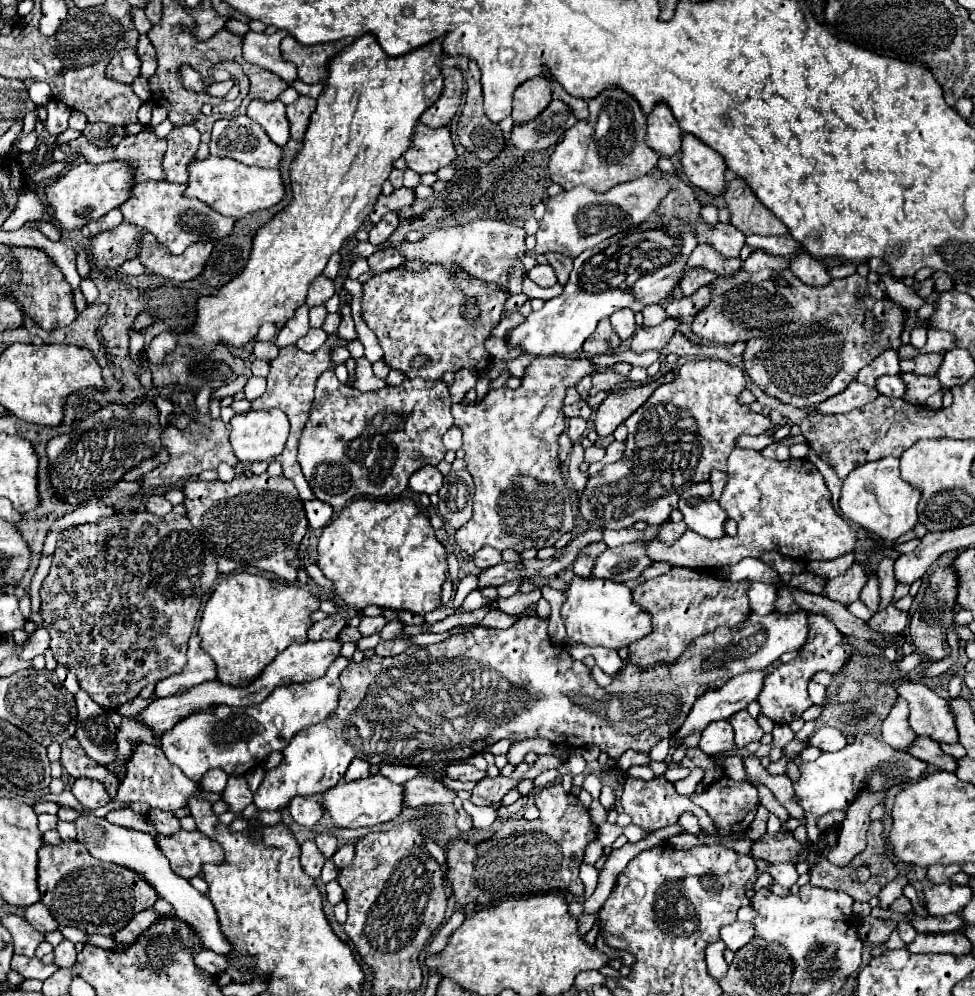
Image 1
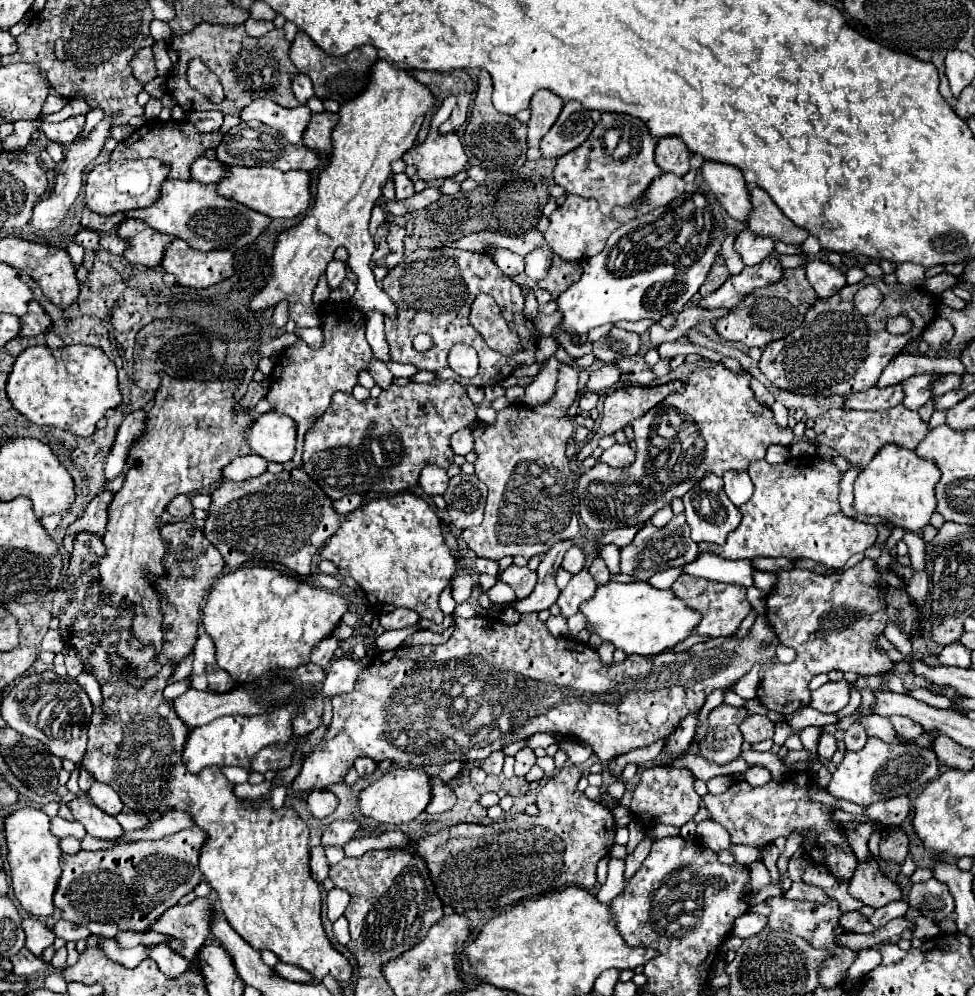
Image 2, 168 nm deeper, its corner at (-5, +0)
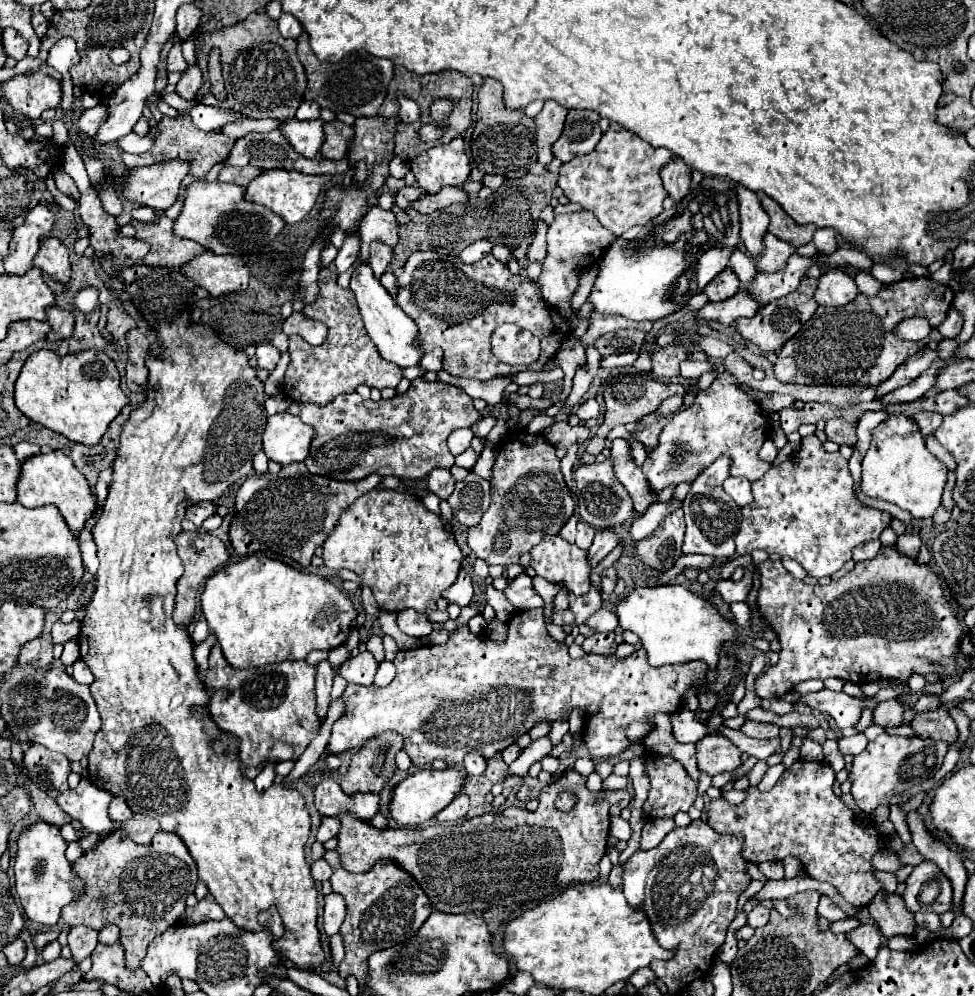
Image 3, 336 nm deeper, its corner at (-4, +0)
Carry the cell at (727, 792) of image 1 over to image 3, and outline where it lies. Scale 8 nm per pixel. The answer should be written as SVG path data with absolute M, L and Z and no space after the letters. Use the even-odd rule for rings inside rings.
M796 760L778 780L780 790L760 792L758 788L748 788L748 800L736 808L732 808L724 798L712 800L708 810L708 824L720 834L736 834L744 836L744 858L752 862L752 858L764 858L770 862L782 862L786 856L794 856L802 862L808 876L820 882L832 884L840 896L852 906L866 906L870 900L884 890L884 884L876 880L872 856L884 848L884 836L876 830L874 822L856 818L854 810L848 808L840 796L834 794L834 770L826 762L806 762Z

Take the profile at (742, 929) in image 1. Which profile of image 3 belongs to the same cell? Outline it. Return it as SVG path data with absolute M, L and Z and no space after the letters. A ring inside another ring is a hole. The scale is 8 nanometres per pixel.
M758 904L758 906L754 906L754 910L748 914L748 924L750 924L752 928L760 928L760 926L764 926L764 924L768 922L768 918L770 918L770 910L764 908L762 904Z

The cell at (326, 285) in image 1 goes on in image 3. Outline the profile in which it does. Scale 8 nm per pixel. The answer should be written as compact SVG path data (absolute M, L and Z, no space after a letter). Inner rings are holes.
M358 232L348 234L342 248L340 248L340 252L338 252L338 256L336 256L336 260L334 260L340 274L346 272L354 264L356 256L358 256L358 250L360 250L360 234Z

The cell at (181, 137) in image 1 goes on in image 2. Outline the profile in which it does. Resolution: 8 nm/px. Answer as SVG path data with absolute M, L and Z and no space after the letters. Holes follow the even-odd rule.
M199 156L193 160L191 164L191 180L197 180L197 182L217 182L221 178L221 172L223 172L223 164L219 160L209 160L205 156Z

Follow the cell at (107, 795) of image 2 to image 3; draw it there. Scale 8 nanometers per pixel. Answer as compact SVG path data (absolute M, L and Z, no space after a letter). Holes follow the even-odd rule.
M116 796L116 798L112 800L108 812L110 812L112 820L116 820L116 822L126 822L128 818L132 818L132 810L128 808L128 804L126 804L120 796Z

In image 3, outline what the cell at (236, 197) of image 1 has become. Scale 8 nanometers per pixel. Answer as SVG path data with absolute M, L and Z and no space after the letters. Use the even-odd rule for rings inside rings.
M266 170L260 174L252 184L246 188L246 198L256 204L264 204L272 212L284 218L286 224L296 224L300 222L316 204L322 186L330 182L330 176L310 176L310 174L300 174L296 170Z

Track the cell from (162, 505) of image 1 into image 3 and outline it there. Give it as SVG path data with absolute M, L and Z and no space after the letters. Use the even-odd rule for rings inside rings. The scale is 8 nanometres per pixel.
M202 502L202 504L198 504L198 506L192 506L192 508L188 508L188 520L190 522L194 522L194 526L202 526L202 522L206 520L206 518L210 518L210 516L214 516L216 514L216 504L214 502Z

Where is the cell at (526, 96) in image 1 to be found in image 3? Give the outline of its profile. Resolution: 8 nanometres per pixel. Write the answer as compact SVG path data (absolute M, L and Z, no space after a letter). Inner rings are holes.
M554 100L544 102L542 112L534 118L536 120L536 144L538 144L538 162L542 166L548 166L554 160L552 154L552 144L560 138L562 128L564 128L564 120L566 120L566 108L560 108L560 104L556 104Z

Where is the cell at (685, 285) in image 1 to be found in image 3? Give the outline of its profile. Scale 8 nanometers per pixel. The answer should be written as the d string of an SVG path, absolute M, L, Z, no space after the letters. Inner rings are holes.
M726 268L724 272L720 272L720 276L716 276L716 280L712 280L712 284L708 284L708 288L704 288L704 294L708 296L710 302L718 302L728 300L738 290L740 290L738 276L734 274L732 268Z

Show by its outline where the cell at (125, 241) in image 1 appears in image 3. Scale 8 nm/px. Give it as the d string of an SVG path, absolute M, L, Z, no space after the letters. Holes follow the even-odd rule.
M156 210L156 218L148 224L136 220L132 220L132 224L136 226L136 238L148 240L148 244L152 244L148 256L144 258L144 264L180 268L192 258L204 254L204 248L200 244L186 238L178 238L174 234L174 222L166 218L164 212Z

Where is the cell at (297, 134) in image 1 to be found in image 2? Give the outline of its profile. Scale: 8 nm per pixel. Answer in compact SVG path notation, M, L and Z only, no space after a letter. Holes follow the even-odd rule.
M333 112L311 114L311 120L303 134L303 144L321 156L327 156L331 152L331 130L335 124L337 124L337 114Z

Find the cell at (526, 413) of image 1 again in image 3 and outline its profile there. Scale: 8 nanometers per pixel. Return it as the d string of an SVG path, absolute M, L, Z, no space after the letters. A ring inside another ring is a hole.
M514 430L508 434L508 444L502 444L496 456L492 474L492 504L476 528L468 530L468 546L486 564L510 566L520 560L520 554L530 552L544 536L560 532L566 520L574 514L574 498L570 496L560 474L556 448L544 436Z

